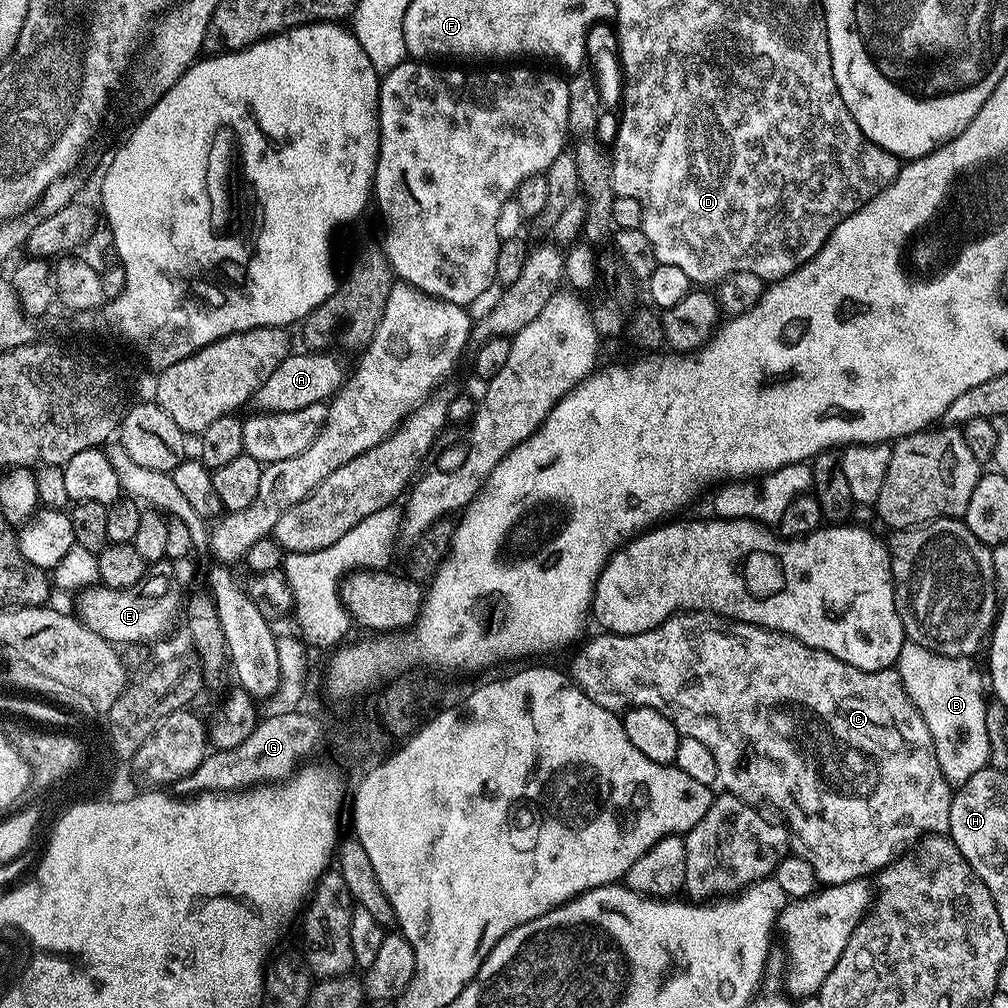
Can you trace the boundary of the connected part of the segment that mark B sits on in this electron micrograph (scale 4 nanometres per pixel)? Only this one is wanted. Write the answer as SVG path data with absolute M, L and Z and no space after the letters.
M905 642L894 665L900 673L906 694L914 702L918 714L930 730L934 742L934 754L938 754L938 766L953 786L965 784L978 770L989 767L992 750L986 732L986 712L989 701L986 696L986 676L976 669L975 659L946 658L918 646Z

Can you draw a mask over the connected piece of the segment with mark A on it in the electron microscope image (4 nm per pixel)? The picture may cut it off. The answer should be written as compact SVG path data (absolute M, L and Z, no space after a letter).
M303 350L297 354L290 354L262 382L262 386L256 391L254 397L255 407L267 412L293 412L302 410L306 406L324 404L331 401L332 397L343 388L346 381L346 372L340 365L340 360L336 356L331 356L328 350Z

